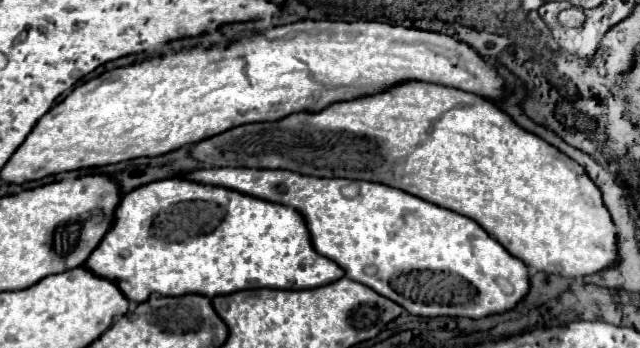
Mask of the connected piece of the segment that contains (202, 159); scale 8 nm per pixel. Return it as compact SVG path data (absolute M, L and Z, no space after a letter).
M405 81L397 87L391 87L389 91L381 91L377 95L365 95L361 99L345 101L345 103L333 103L333 107L325 107L325 111L319 111L317 115L309 115L309 111L299 111L297 115L289 115L289 119L279 119L277 123L247 123L233 127L225 133L213 135L209 139L203 139L201 143L191 145L191 157L199 163L205 163L209 167L251 167L251 169L287 169L301 175L311 177L347 177L347 179L365 179L383 183L401 191L407 191L415 197L421 197L429 203L435 203L439 207L445 207L449 211L461 213L473 221L477 221L493 239L497 239L513 257L521 259L531 271L545 271L561 277L585 277L591 273L597 273L613 263L617 263L617 239L611 215L607 207L601 201L601 191L597 185L585 175L583 167L579 167L573 159L563 155L559 149L543 141L541 137L521 129L507 113L497 109L491 101L485 101L479 95L471 95L467 91L459 91L453 87L437 85L437 83L421 83L421 81Z

